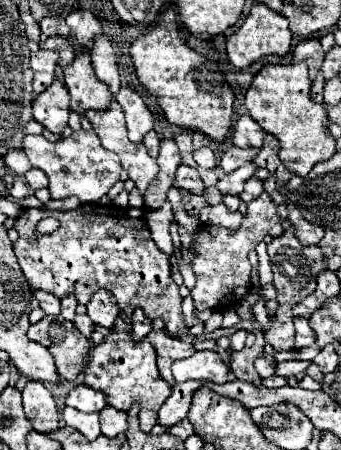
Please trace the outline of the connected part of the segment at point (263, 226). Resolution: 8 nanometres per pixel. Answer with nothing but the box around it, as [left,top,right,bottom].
[191,192,281,312]

